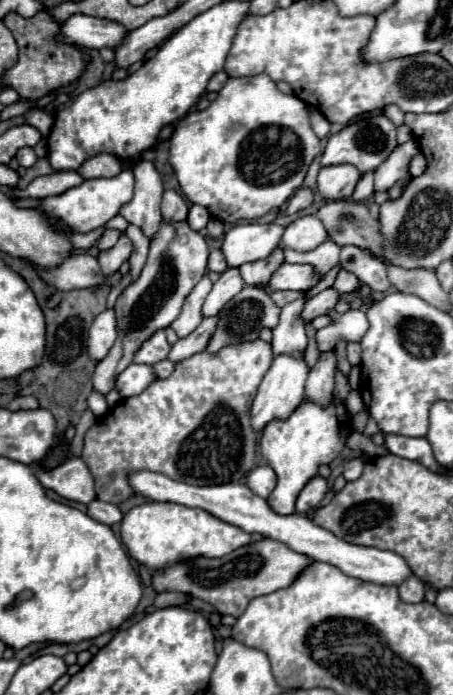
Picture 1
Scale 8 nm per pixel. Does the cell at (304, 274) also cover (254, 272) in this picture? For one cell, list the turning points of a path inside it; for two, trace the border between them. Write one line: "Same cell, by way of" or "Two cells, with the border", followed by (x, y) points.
Two cells, with the border (259, 286), (263, 286), (267, 282), (269, 282), (270, 277), (274, 274), (274, 271), (277, 271), (278, 267), (281, 267), (282, 263), (285, 262)

